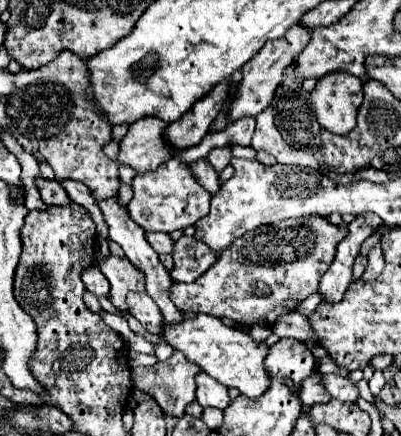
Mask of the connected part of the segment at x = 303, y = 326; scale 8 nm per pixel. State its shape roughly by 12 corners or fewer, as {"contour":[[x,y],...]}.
{"contour":[[285,313],[271,329],[279,337],[313,341],[307,317]]}

